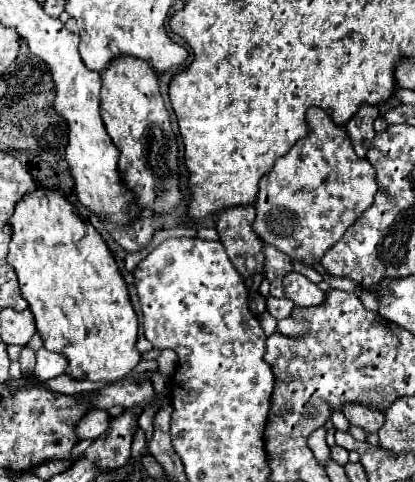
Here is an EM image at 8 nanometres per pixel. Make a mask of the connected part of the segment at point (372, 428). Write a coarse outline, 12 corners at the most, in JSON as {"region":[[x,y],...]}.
{"region":[[349,404],[343,414],[353,426],[367,434],[385,422],[381,412]]}

